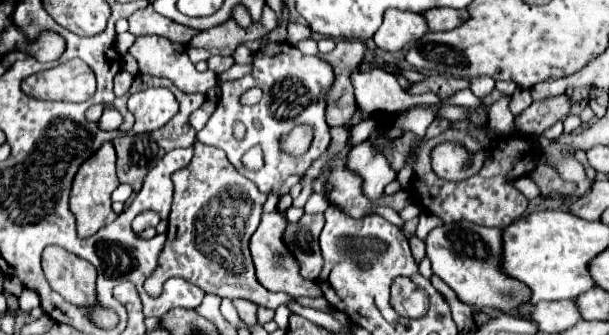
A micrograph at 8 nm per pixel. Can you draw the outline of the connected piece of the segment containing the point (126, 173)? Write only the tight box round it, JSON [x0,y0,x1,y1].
[114,76,206,192]

